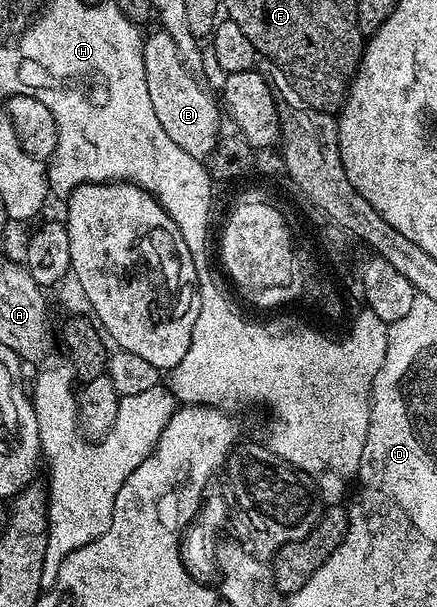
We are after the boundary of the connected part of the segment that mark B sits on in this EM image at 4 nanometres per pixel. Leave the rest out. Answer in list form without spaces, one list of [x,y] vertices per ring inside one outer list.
[[[164,31],[156,32],[144,38],[143,47],[143,71],[147,75],[147,95],[151,95],[151,107],[155,107],[159,123],[163,123],[163,131],[171,135],[171,143],[183,147],[187,155],[198,159],[208,158],[222,132],[217,105],[208,97],[210,94],[203,88],[202,82],[189,73],[181,62],[175,39]]]

